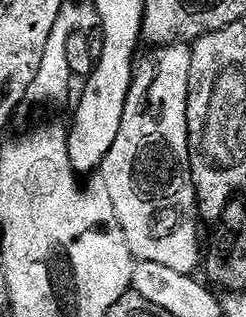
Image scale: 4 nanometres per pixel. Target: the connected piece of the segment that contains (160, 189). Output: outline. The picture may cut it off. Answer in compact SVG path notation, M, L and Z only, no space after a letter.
M184 43L165 45L154 51L157 52L155 52L150 59L143 60L144 58L142 58L139 66L136 68L133 76L133 84L131 85L129 96L127 97L125 112L123 113L123 125L119 125L119 137L115 137L115 145L111 145L107 157L101 162L99 177L107 185L107 193L111 193L111 205L115 205L115 217L119 217L119 225L123 225L123 233L127 237L127 245L131 249L134 260L142 263L155 261L155 265L167 265L167 269L175 269L175 273L193 275L194 272L196 272L196 267L198 270L203 263L203 247L202 244L201 247L197 244L199 204L197 201L197 190L193 184L194 164L192 162L189 163L189 142L191 142L191 136L189 134L189 124L191 122L191 106L189 107L189 79L191 83L191 76L193 75L193 52Z

